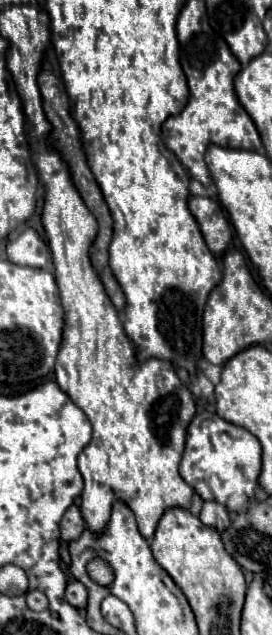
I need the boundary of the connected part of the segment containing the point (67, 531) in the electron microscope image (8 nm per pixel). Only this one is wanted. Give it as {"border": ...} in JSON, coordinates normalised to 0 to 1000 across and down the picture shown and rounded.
{"border":[[[268,794],[246,800],[246,806],[224,819],[224,850],[239,850],[239,854],[283,850],[305,835],[313,835],[313,819],[305,819],[290,800]]]}

